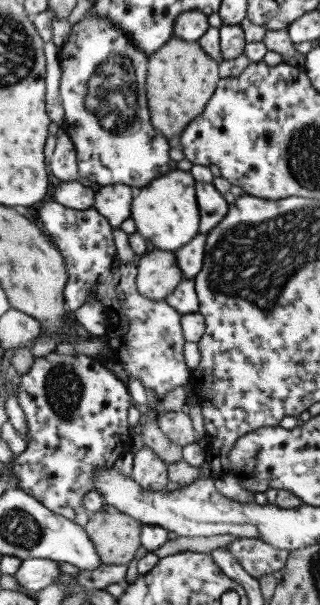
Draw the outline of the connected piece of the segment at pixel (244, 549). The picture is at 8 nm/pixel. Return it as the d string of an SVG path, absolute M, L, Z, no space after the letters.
M237 538L227 548L237 556L245 570L257 579L264 573L273 573L282 568L289 552L257 538Z

